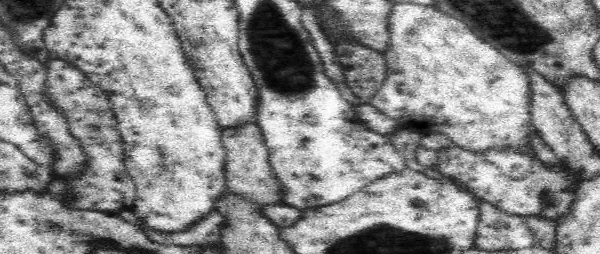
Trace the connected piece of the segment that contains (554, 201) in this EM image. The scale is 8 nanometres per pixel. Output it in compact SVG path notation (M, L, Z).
M452 145L437 152L440 173L459 179L481 198L509 214L538 214L556 219L568 209L575 197L567 190L563 171L548 171L537 159L516 154L516 151L491 151L487 155L477 155Z

